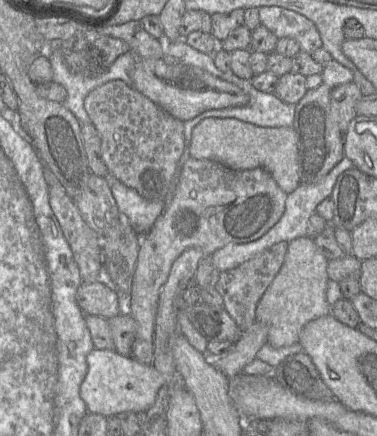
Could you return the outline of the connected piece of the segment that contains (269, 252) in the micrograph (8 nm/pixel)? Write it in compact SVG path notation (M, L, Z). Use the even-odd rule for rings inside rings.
M286 241L275 243L239 266L220 272L214 288L223 298L224 309L235 321L242 333L256 321L257 304L280 271L285 260L288 243Z

